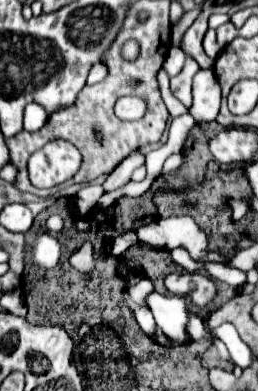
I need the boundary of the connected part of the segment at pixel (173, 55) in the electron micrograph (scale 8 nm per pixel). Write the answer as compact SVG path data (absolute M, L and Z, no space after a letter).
M170 46L164 60L164 68L170 76L179 74L184 66L184 54L180 47Z

